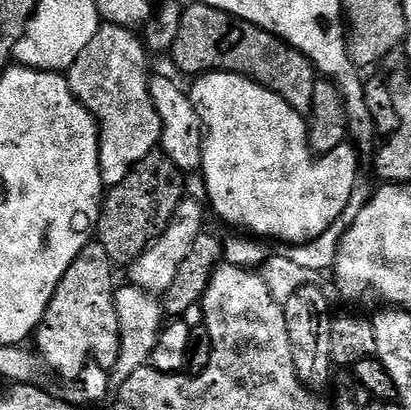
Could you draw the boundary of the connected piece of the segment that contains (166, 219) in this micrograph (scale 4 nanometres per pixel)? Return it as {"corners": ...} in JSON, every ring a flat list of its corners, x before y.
{"corners":[[159,149,152,151,119,181,119,185,104,192,97,218,96,242,107,249,107,257,111,257,114,265,135,262,165,232,186,195,186,176]]}

